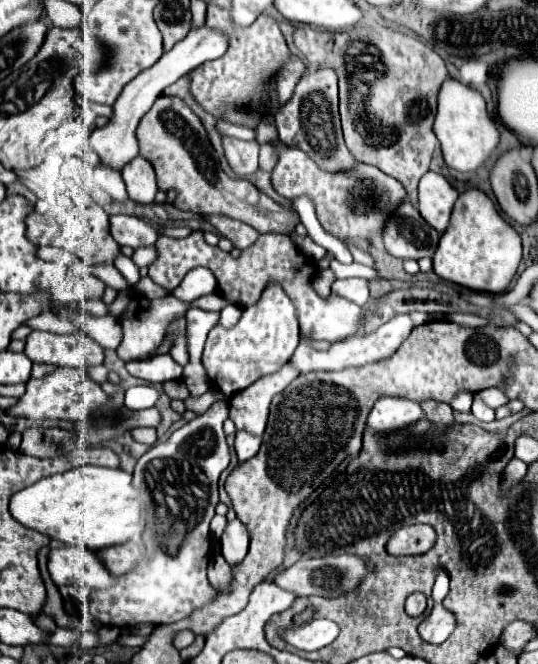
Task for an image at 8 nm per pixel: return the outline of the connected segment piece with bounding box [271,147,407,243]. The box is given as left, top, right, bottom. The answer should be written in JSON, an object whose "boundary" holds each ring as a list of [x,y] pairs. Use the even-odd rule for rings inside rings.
{"boundary":[[[279,147],[279,161],[271,173],[271,183],[285,199],[309,195],[315,203],[317,217],[327,233],[349,243],[369,243],[369,235],[381,235],[389,217],[407,199],[403,185],[383,175],[373,165],[359,163],[349,171],[323,171],[315,161],[297,147]]]}

